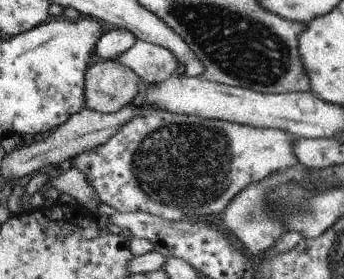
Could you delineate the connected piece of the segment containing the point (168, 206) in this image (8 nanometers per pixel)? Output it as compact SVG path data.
M143 109L107 143L89 153L73 157L68 165L73 165L73 168L87 177L101 203L119 212L149 213L167 221L192 217L216 218L245 187L299 163L293 153L293 139L293 135L281 129L263 129L229 121L205 120L186 114Z

